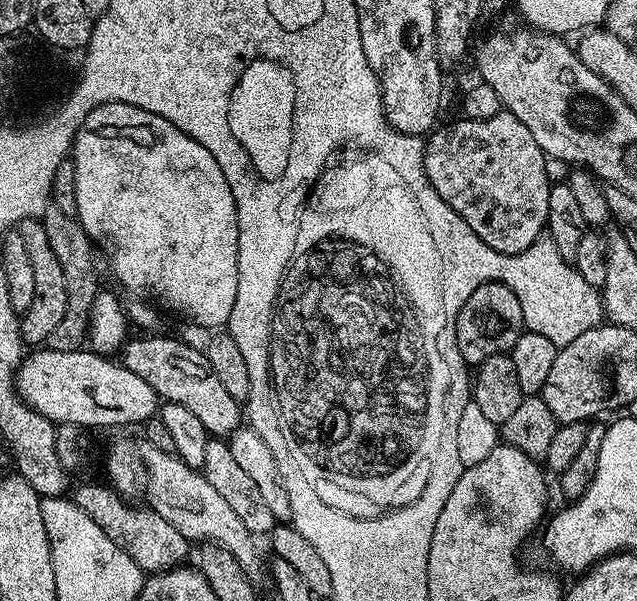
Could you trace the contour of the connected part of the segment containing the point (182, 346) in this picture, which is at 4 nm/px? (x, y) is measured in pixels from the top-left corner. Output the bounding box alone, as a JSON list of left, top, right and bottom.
[121,334,245,438]

